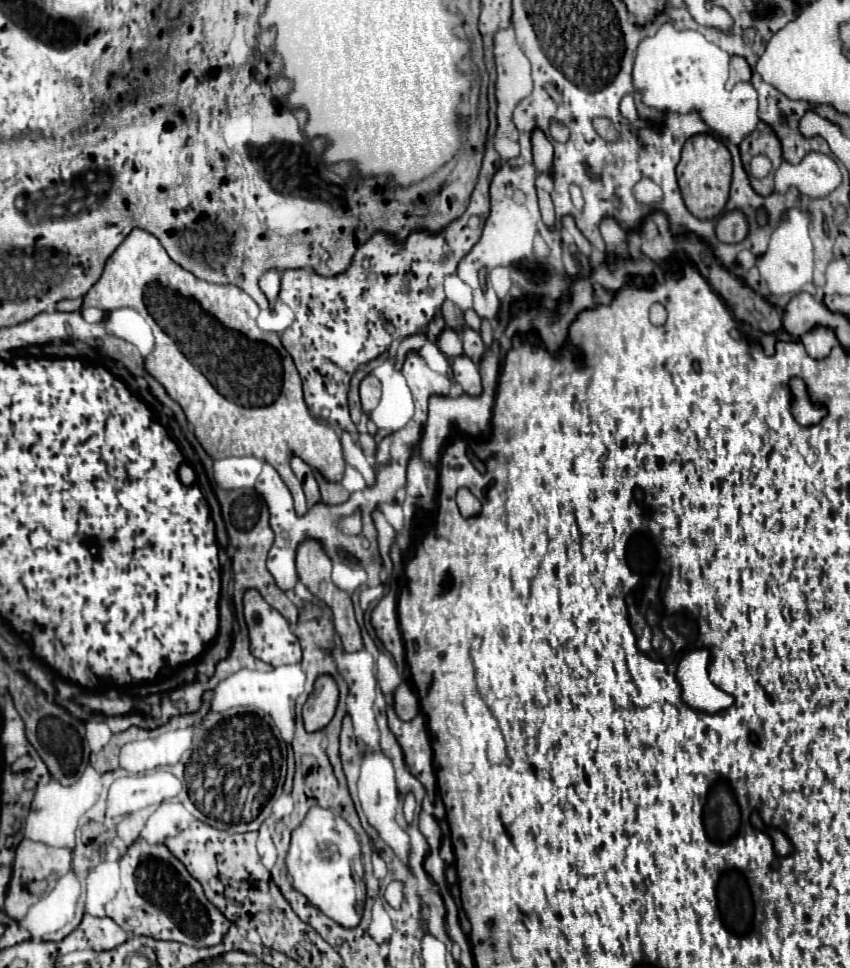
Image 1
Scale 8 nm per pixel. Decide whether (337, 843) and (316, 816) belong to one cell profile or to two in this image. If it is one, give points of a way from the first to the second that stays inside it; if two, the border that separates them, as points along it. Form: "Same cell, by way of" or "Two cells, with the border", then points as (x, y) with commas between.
Same cell, by way of (330, 834)

